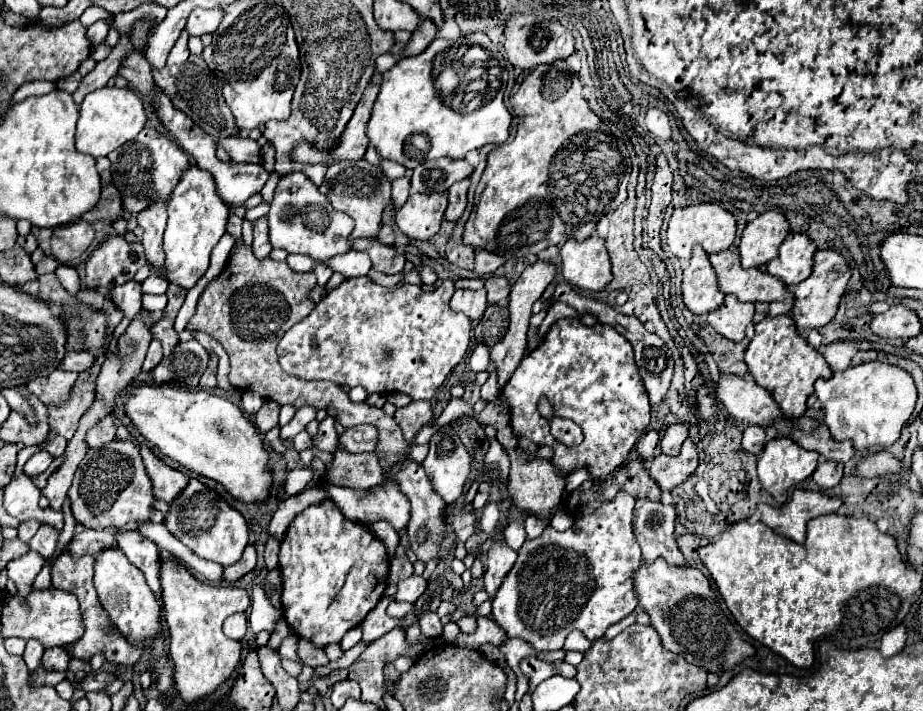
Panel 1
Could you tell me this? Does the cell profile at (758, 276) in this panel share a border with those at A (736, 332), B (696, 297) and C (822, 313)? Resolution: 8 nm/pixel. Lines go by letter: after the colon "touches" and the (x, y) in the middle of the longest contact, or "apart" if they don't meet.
A: touches (740, 300)
B: touches (716, 277)
C: touches (791, 293)

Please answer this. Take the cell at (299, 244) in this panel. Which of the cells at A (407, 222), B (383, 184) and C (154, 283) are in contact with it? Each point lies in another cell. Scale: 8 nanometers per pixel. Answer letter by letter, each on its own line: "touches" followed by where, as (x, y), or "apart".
A: apart
B: touches (338, 211)
C: apart

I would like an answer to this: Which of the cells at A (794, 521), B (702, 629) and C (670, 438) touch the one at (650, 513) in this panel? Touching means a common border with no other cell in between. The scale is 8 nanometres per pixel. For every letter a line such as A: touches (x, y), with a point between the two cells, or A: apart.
A: apart
B: touches (665, 561)
C: apart

